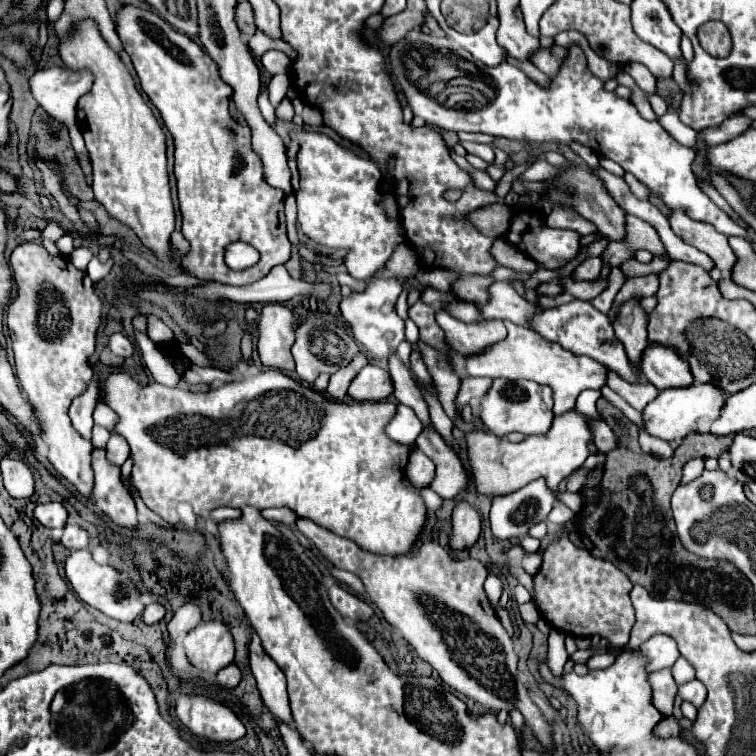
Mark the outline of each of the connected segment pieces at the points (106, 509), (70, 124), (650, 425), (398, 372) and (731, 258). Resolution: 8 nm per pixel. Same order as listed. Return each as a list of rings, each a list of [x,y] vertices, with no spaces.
[[[103,449],[93,451],[93,471],[95,471],[95,487],[93,499],[95,505],[119,527],[137,529],[137,509],[127,491],[121,483],[119,467],[111,465],[105,459]]]
[[[51,67],[51,69],[41,69],[41,71],[35,71],[29,79],[29,89],[31,89],[31,95],[35,97],[35,101],[47,111],[51,116],[65,123],[68,128],[71,143],[76,156],[79,159],[79,165],[84,173],[86,183],[92,187],[93,184],[93,169],[89,153],[85,147],[85,142],[82,133],[79,129],[79,124],[76,119],[76,107],[79,97],[83,93],[87,93],[91,89],[91,75],[87,71],[71,71],[67,67]]]
[[[693,383],[691,387],[681,389],[665,389],[661,391],[645,409],[643,409],[643,429],[657,439],[663,441],[681,441],[689,433],[707,433],[711,423],[719,417],[721,407],[725,403],[725,395],[711,383]]]
[[[393,353],[389,357],[389,373],[391,373],[391,379],[393,379],[393,395],[399,403],[403,405],[409,405],[417,417],[423,421],[423,425],[429,425],[431,419],[429,419],[429,413],[427,413],[427,405],[417,389],[417,385],[413,383],[409,371],[403,367],[403,363],[397,359],[397,353]]]
[[[671,209],[669,223],[675,235],[679,235],[685,243],[711,255],[711,259],[723,275],[731,273],[731,267],[735,265],[735,253],[731,251],[727,237],[723,233],[717,233],[715,227],[711,227],[709,223],[699,223],[691,219],[685,211],[675,209]]]

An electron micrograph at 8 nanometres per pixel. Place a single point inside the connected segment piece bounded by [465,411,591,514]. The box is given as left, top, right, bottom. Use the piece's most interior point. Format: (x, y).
(498, 467)

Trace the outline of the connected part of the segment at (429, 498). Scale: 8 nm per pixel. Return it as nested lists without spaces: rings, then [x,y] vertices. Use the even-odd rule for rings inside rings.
[[[424,488],[419,490],[419,494],[421,495],[424,503],[427,508],[435,511],[437,507],[440,507],[443,503],[443,499],[439,497],[431,488]]]

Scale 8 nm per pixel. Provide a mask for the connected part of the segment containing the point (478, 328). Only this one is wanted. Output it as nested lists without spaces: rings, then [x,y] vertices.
[[[443,309],[437,311],[437,323],[445,331],[445,341],[451,349],[463,357],[481,353],[487,345],[493,345],[507,335],[507,329],[499,319],[489,319],[487,323],[463,323]]]

